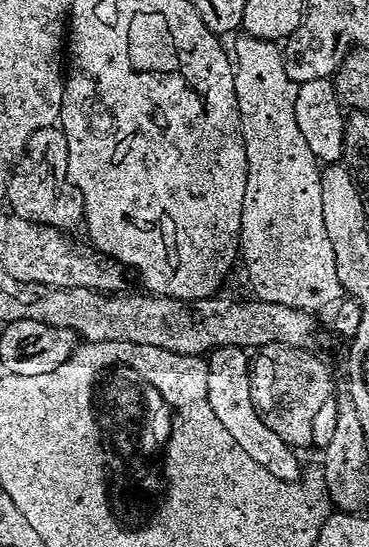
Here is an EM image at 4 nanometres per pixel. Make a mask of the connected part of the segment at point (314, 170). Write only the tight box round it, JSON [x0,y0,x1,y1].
[232,34,344,312]

